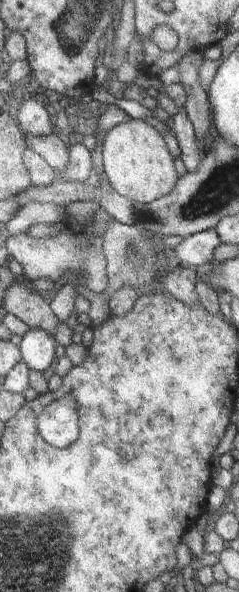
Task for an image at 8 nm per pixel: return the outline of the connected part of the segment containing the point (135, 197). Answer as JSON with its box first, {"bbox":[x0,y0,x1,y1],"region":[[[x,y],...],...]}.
{"bbox":[100,119,180,204],"region":[[[132,119],[118,124],[105,134],[102,146],[103,162],[100,164],[108,177],[111,189],[115,189],[121,196],[132,200],[134,203],[149,204],[171,194],[180,181],[177,168],[175,168],[175,157],[171,156],[165,138],[141,119]]]}

